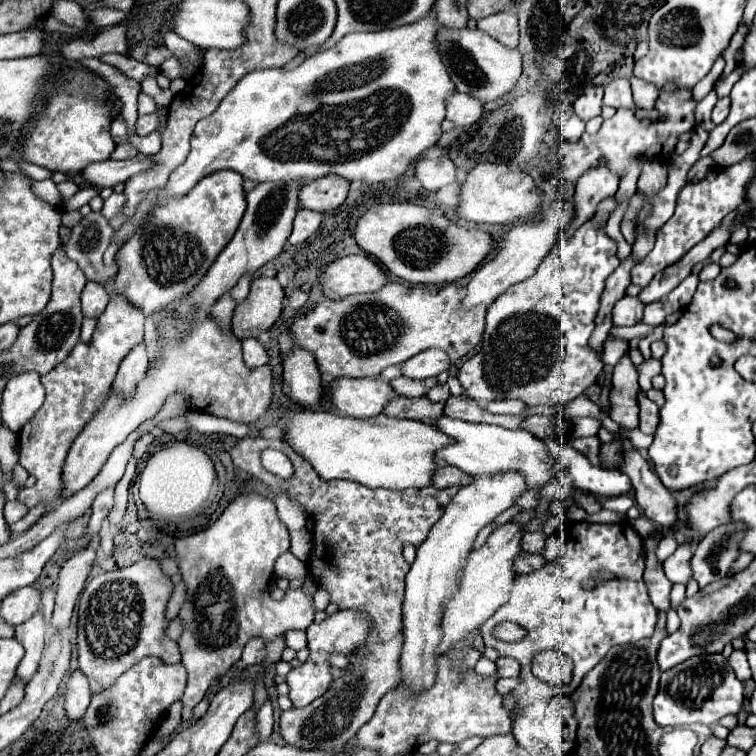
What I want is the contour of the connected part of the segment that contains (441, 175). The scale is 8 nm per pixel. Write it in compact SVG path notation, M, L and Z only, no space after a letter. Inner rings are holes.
M419 158L415 162L415 178L425 190L439 190L457 180L455 166L449 158Z

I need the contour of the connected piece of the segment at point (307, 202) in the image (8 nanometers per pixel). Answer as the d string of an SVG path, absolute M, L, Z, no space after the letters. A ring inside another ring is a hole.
M335 174L311 180L299 192L299 206L317 210L317 212L333 210L345 202L349 184L351 182L347 182L345 178L339 178Z

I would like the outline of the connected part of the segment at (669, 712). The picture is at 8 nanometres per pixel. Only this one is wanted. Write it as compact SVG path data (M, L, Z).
M709 654L705 660L701 658L691 658L667 672L663 672L659 692L653 700L653 718L659 726L687 726L687 724L705 724L711 726L719 722L727 714L737 714L741 710L743 702L743 684L735 678L731 666L727 666L727 660L721 654Z

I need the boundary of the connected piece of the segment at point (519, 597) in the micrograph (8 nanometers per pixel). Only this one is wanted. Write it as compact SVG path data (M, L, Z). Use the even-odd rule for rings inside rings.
M575 522L559 560L547 562L541 570L519 574L515 578L509 602L503 604L479 630L485 646L495 648L499 656L515 658L521 664L521 682L525 682L527 674L531 674L531 660L537 652L561 650L573 660L571 688L577 690L583 676L605 658L611 646L651 638L657 622L657 610L647 596L643 568L643 538L629 522ZM601 570L615 574L615 578L597 584L593 590L583 590L583 582ZM505 620L523 626L527 636L515 644L495 640L491 630L495 624Z

